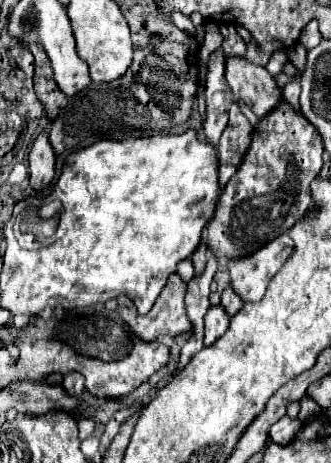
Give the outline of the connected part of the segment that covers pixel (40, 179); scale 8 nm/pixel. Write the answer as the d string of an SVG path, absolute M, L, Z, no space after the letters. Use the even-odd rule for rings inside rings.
M41 133L29 153L29 183L35 191L45 189L55 177L55 155L47 133Z

